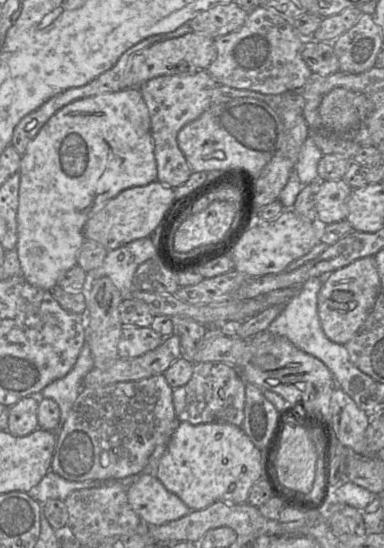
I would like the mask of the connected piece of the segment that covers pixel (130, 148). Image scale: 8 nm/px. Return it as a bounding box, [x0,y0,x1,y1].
[17,87,157,291]

